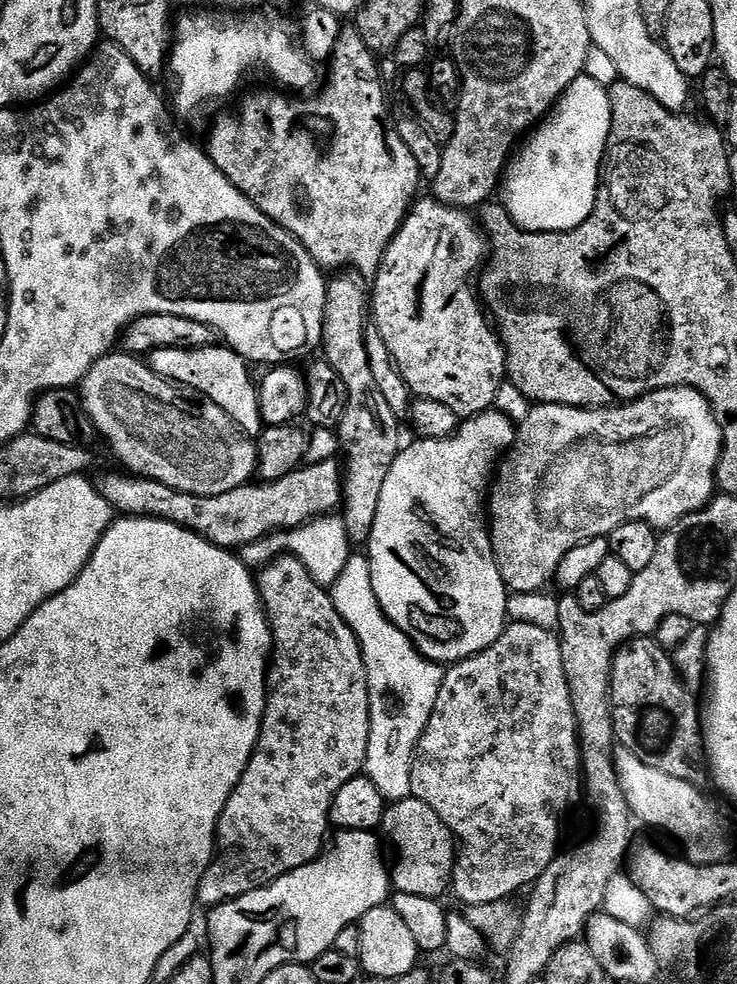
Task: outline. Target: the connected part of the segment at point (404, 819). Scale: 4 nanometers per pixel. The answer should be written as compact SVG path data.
M409 798L387 805L383 827L388 828L392 848L396 851L396 857L390 860L391 887L402 895L424 895L428 899L440 898L444 891L447 893L458 844L446 822L442 822L426 802Z

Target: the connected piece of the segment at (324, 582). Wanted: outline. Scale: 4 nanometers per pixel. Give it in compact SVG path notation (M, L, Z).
M340 514L319 516L309 524L289 528L283 532L271 532L266 538L250 542L238 552L240 560L249 570L265 568L280 556L298 558L298 562L302 562L302 566L306 566L306 570L310 572L310 578L314 578L314 582L327 589L331 589L332 584L338 582L338 574L342 574L342 569L353 554L354 545L346 534L346 522Z

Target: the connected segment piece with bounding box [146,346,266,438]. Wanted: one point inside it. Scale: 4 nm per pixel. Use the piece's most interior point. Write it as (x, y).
(219, 373)

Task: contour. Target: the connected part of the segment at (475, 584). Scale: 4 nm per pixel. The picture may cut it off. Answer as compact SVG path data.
M497 410L480 412L477 416L469 416L456 429L453 436L448 436L445 440L422 440L417 439L416 444L405 447L396 455L394 466L390 466L390 474L386 474L386 482L382 486L382 498L378 498L378 515L374 518L374 530L370 534L366 545L366 555L370 562L370 578L374 594L386 618L398 626L412 643L415 644L417 651L422 653L428 660L441 666L451 666L459 660L470 658L482 650L486 650L495 640L502 635L508 618L508 597L510 595L508 587L504 584L502 574L496 565L496 559L492 553L492 538L489 525L486 523L486 493L490 488L490 477L494 469L499 465L502 457L516 441L517 425L512 424L508 416L503 416Z

